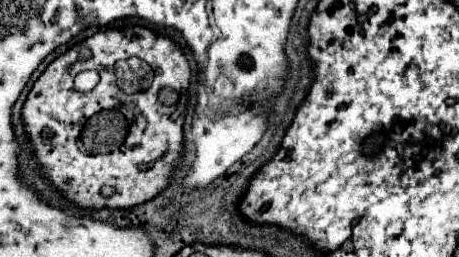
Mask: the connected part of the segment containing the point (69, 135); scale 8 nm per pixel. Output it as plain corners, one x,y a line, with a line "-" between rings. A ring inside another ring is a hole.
142,25
128,27
126,33
106,29
88,37
84,45
74,45
46,67
24,103
22,115
36,161
54,187
80,207
126,209
154,199
170,185
174,167
184,151
184,119
180,119
180,125
178,119
172,119
174,111
158,101
158,89
172,87
180,91
180,87
190,87
190,79
190,65
182,47
170,37
158,35
-
130,57
140,57
154,69
152,87
134,95
126,95
116,85
114,75
114,63
-
84,69
96,69
100,73
100,83
90,93
74,89
74,77
-
104,109
122,109
130,117
130,137
126,137
120,149
92,155
82,147
80,133
86,121

